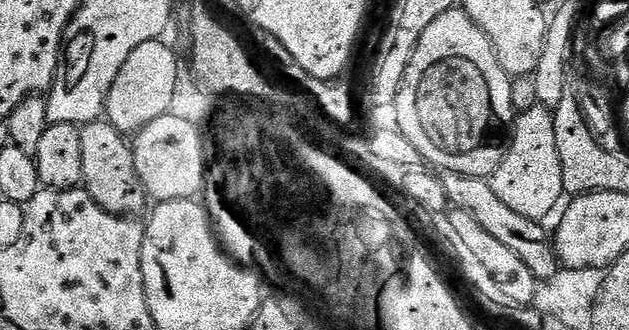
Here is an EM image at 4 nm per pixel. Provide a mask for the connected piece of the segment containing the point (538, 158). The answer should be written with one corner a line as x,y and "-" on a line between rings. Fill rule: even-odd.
535,103
532,106
519,118
514,118
507,153
489,180
493,195
497,195
509,211
517,211
517,215
542,222
543,217
549,216
558,207
559,200
565,197
565,190
561,179
561,159
557,155
555,114
544,105

